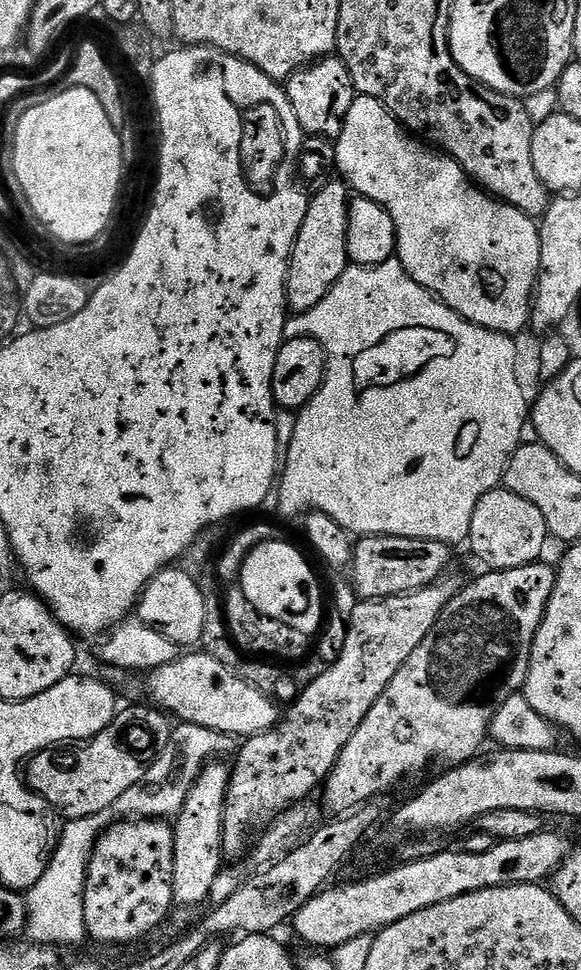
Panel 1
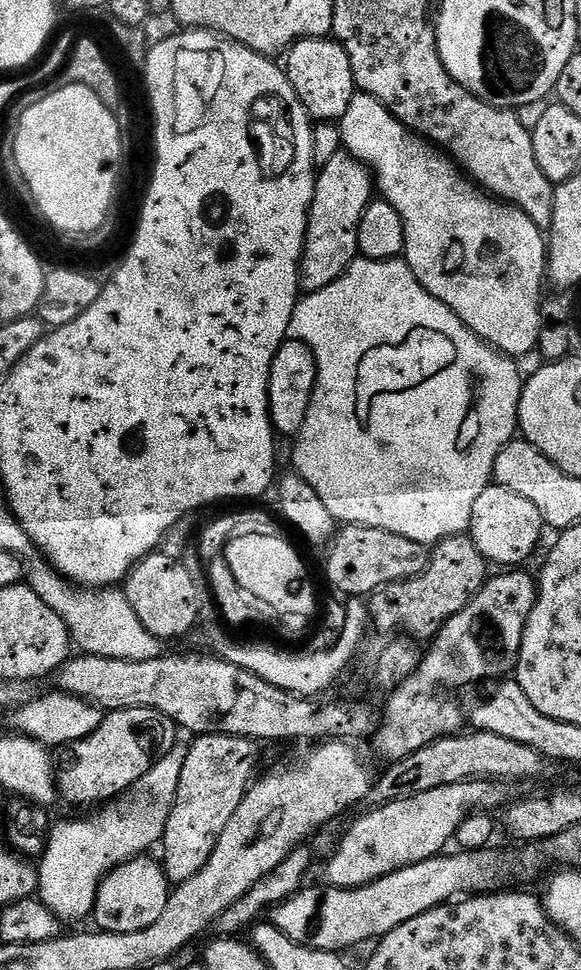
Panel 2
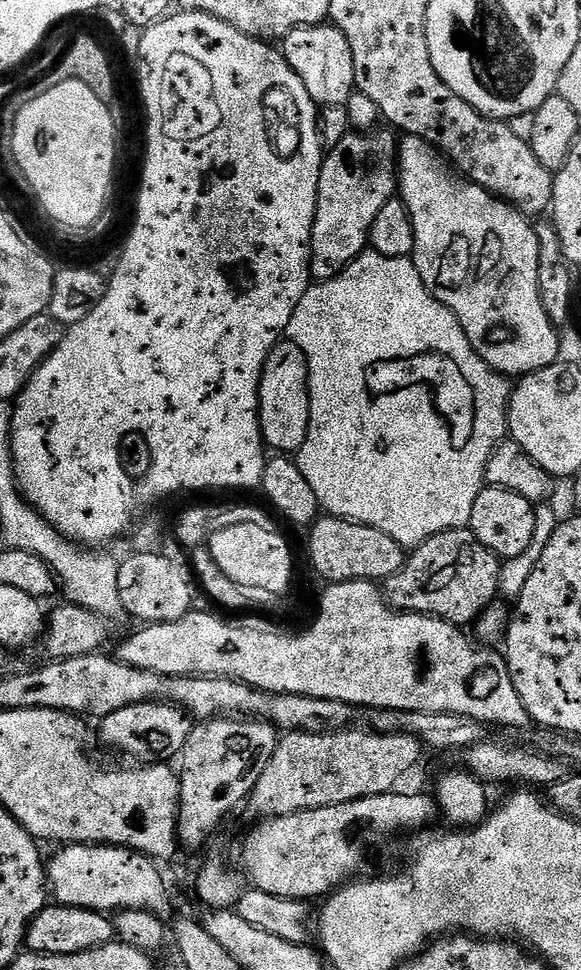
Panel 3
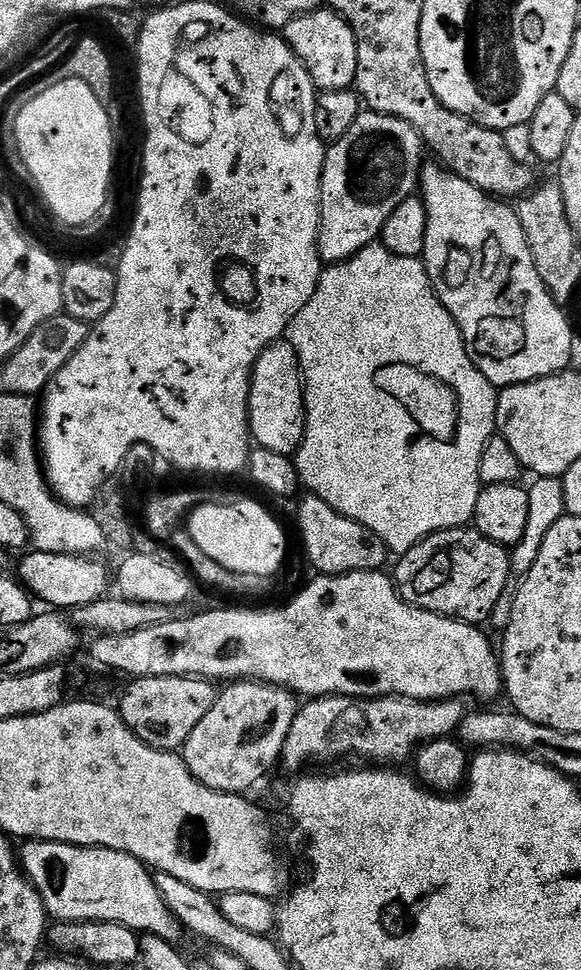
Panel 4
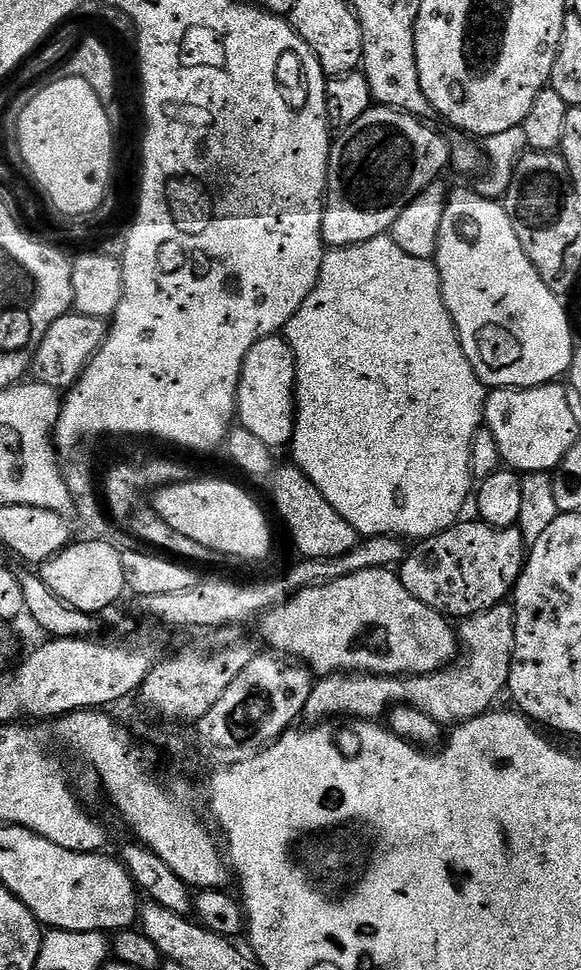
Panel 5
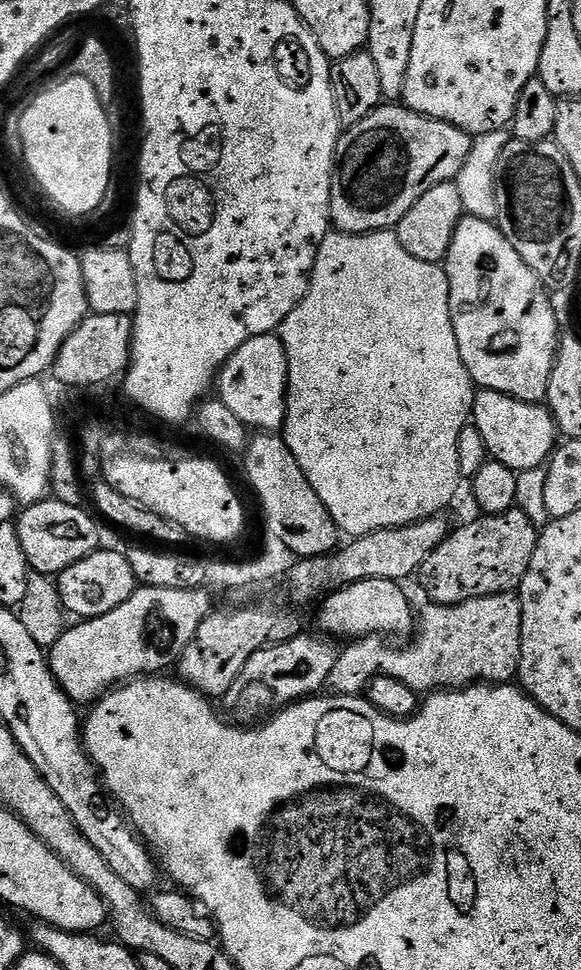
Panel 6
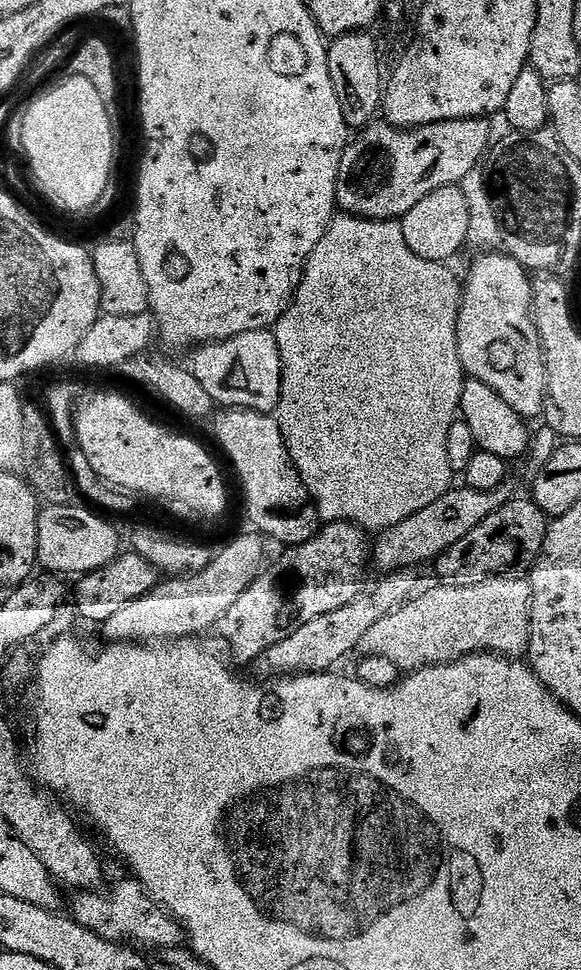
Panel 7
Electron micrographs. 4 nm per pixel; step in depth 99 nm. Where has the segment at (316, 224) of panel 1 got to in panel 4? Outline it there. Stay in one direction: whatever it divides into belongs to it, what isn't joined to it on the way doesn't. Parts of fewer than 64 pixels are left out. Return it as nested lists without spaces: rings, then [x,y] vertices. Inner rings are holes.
[[[371,110],[361,111],[359,118],[350,126],[350,130],[338,143],[331,145],[324,154],[324,169],[320,179],[320,233],[318,250],[325,265],[343,264],[354,254],[377,243],[386,218],[398,210],[406,198],[417,191],[420,174],[426,163],[426,145],[424,139],[402,118],[387,116]]]

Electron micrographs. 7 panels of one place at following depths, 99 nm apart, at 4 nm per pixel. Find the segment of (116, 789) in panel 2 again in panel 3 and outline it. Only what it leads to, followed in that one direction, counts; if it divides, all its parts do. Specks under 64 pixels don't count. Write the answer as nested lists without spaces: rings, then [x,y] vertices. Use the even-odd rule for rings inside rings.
[[[145,700],[142,704],[126,706],[122,710],[114,710],[114,714],[103,717],[99,724],[101,742],[108,748],[117,748],[118,751],[133,756],[133,761],[136,762],[168,762],[171,761],[171,756],[172,759],[179,757],[180,752],[186,746],[186,738],[192,733],[194,727],[193,721],[183,708],[155,700]]]

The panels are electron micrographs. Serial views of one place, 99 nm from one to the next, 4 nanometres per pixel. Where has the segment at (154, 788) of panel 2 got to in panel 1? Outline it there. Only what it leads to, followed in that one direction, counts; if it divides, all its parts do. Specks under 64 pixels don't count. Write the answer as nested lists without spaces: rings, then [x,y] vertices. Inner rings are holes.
[[[183,722],[177,723],[169,731],[166,746],[157,754],[152,765],[146,770],[146,774],[142,774],[142,778],[138,782],[134,782],[134,786],[130,786],[130,790],[126,790],[126,794],[122,794],[122,798],[118,798],[118,802],[114,802],[111,811],[115,815],[118,814],[117,817],[120,818],[175,817],[176,813],[182,810],[182,806],[186,802],[186,794],[190,794],[190,790],[205,764],[209,763],[213,758],[223,757],[220,756],[223,752],[230,751],[229,753],[231,753],[237,747],[237,744],[237,737],[227,736],[218,730],[206,730],[206,726],[194,726]],[[107,815],[87,816],[77,820],[68,820],[63,825],[52,849],[52,861],[46,866],[46,874],[38,878],[33,888],[28,889],[28,927],[26,936],[29,941],[37,944],[80,944],[89,939],[84,913],[84,887],[88,863],[100,833],[109,827]]]

